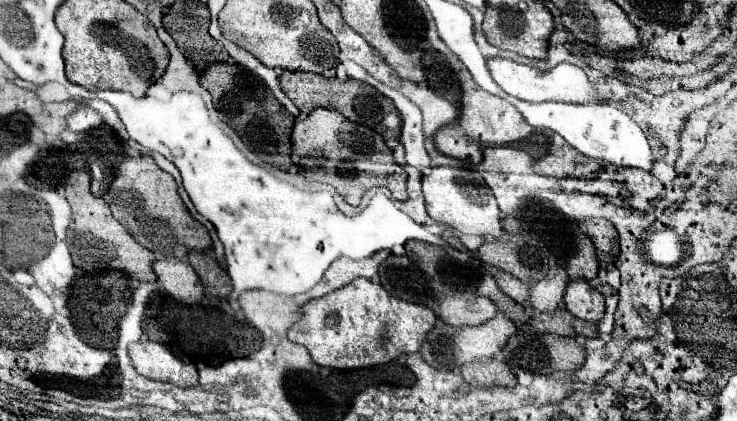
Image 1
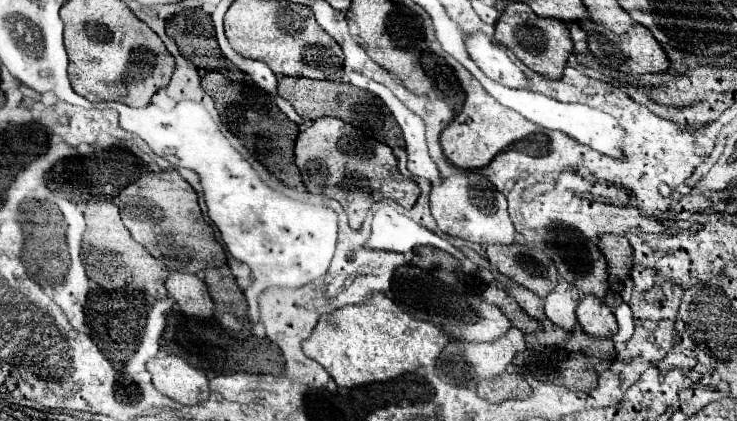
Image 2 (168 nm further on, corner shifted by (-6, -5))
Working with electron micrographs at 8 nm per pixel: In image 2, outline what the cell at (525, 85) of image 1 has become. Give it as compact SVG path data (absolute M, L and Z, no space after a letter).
M475 33L467 37L467 51L479 69L493 81L511 89L531 89L525 73L507 57L507 53L493 45L485 33Z

